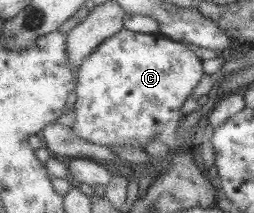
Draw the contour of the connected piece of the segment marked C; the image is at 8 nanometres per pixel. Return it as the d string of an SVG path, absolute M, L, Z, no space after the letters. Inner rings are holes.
M124 27L95 47L96 50L90 52L77 68L74 119L70 127L80 138L108 148L110 145L126 145L144 149L150 138L155 137L169 152L186 149L198 139L199 127L180 132L176 129L184 118L179 108L202 76L202 60L190 48L160 32L142 34Z

